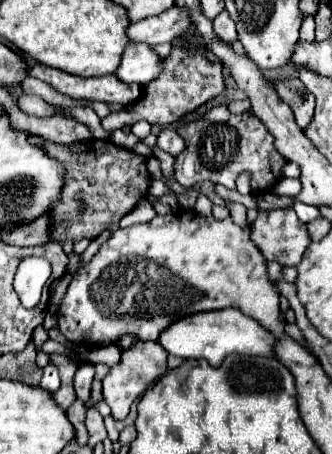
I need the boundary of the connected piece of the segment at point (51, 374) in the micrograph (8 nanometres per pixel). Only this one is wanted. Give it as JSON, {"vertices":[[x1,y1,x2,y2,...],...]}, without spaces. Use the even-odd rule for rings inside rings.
{"vertices":[[46,366,44,368,44,376,42,376,42,382,40,386,46,388,48,392,56,392,60,388,60,376,58,376,58,370,54,366]]}

